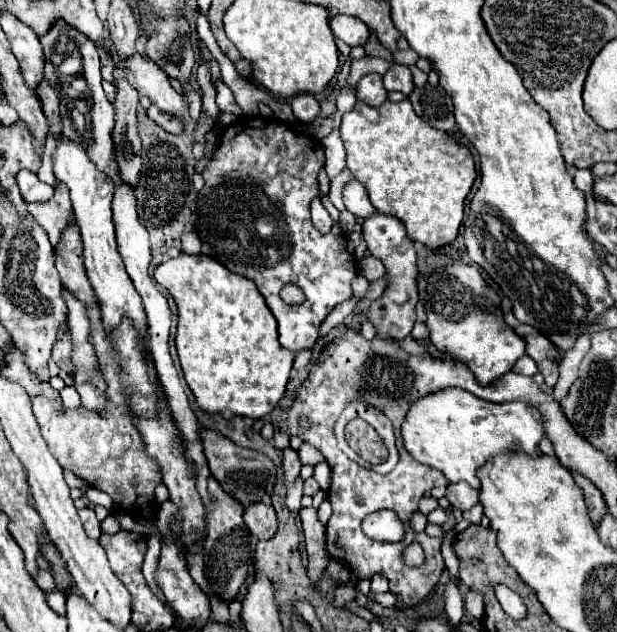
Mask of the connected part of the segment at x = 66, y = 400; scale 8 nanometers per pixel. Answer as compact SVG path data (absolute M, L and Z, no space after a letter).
M65 386L59 394L61 394L61 400L63 400L63 404L65 404L67 408L75 408L75 406L81 404L81 402L79 402L79 394L77 394L77 390L75 390L73 386Z

